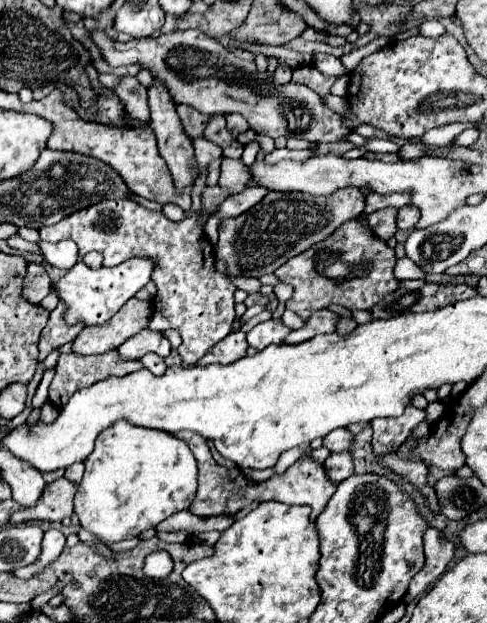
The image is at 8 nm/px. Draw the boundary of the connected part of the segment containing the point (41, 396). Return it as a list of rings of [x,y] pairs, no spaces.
[[[55,368],[48,369],[44,372],[43,378],[32,399],[33,408],[40,408],[48,400],[48,389],[55,375]]]

